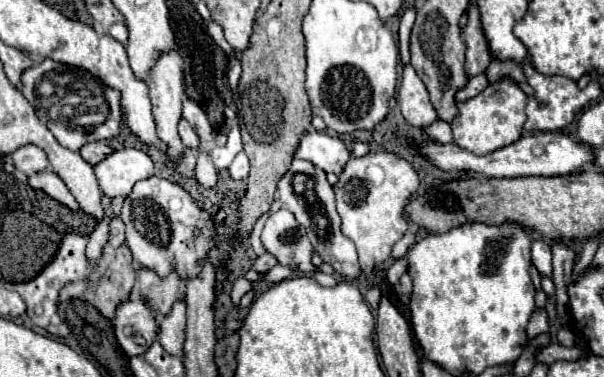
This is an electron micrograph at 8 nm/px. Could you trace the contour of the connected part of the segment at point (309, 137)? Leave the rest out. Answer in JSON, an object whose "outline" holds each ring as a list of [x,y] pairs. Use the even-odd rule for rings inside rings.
{"outline":[[[311,128],[301,136],[295,158],[307,160],[325,172],[333,172],[339,176],[343,172],[343,166],[351,158],[351,152],[339,138],[327,136],[325,132],[317,132]]]}

